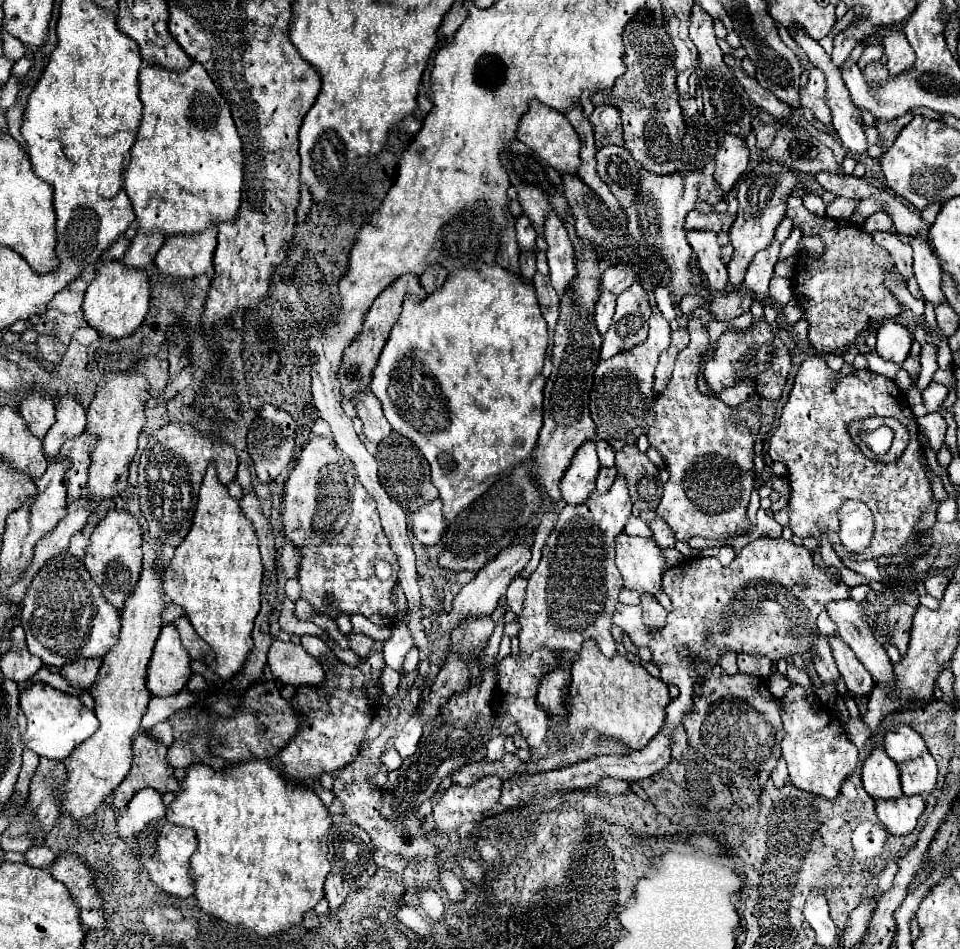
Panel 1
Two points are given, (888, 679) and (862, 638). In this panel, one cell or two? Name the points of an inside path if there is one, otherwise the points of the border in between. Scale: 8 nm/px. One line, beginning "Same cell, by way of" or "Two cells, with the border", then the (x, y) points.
Same cell, by way of (872, 659)

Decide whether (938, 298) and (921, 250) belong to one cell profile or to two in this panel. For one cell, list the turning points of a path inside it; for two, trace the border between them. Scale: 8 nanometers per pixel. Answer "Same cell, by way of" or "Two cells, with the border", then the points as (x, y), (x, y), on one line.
Same cell, by way of (921, 274)

